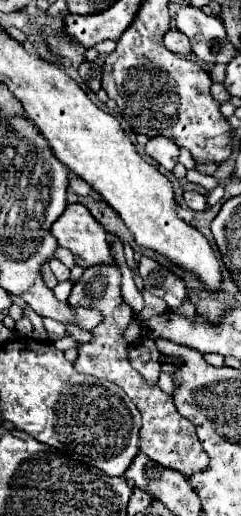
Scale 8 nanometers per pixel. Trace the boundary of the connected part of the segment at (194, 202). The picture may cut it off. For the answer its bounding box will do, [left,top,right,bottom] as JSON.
[182,190,206,212]

